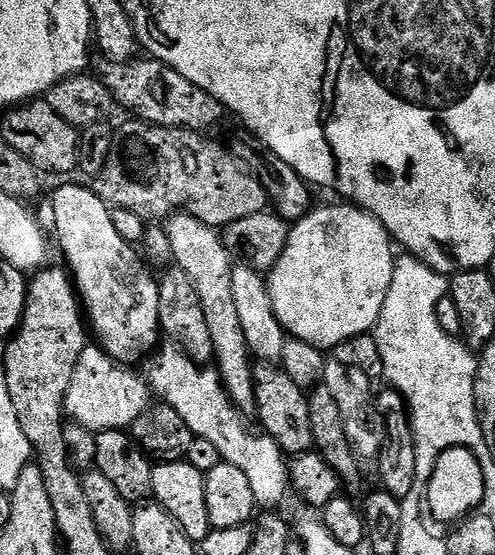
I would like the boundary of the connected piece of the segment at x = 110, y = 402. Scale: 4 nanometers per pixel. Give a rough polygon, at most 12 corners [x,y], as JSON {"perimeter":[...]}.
{"perimeter":[[85,344],[64,400],[75,424],[127,430],[150,386]]}

